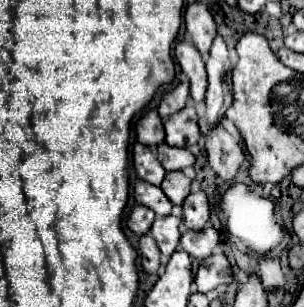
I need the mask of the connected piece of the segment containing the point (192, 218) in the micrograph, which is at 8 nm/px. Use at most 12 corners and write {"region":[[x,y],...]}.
{"region":[[189,194],[183,202],[183,222],[203,230],[211,216],[207,194]]}

